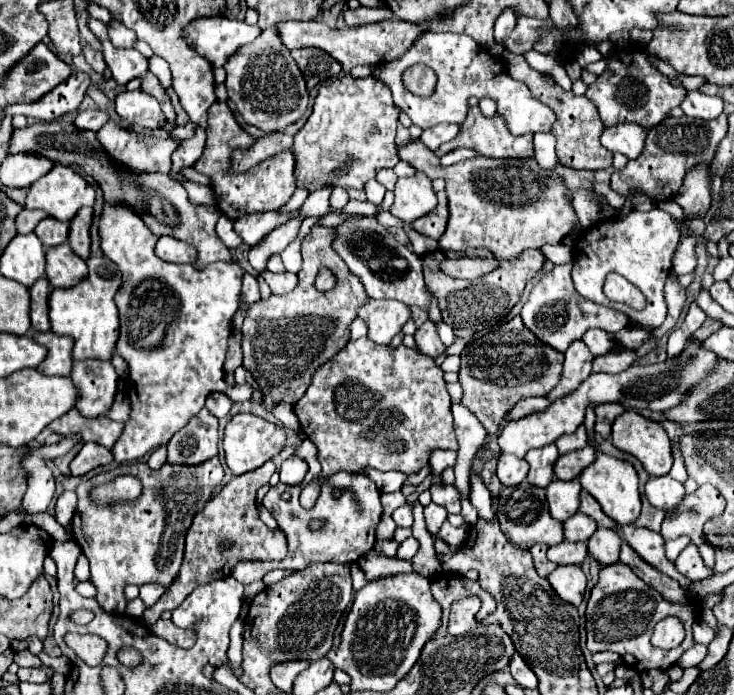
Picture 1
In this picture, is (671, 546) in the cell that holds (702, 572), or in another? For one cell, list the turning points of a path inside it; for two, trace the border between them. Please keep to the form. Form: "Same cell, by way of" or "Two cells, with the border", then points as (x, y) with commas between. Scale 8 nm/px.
Two cells, with the border (674, 562), (678, 558), (678, 555), (680, 555), (680, 553), (691, 542)

